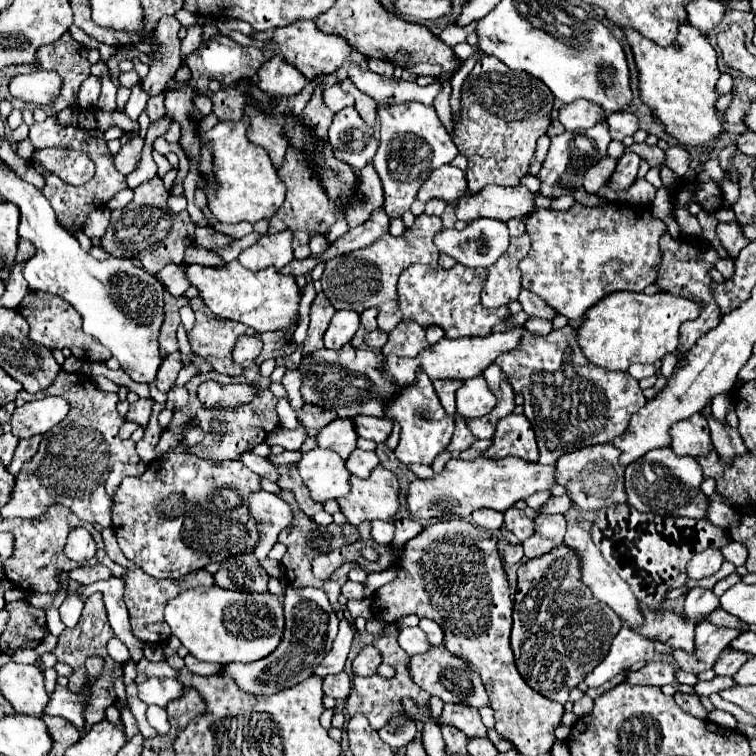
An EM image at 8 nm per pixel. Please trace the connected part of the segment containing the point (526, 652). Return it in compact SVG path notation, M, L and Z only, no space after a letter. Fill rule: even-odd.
M559 545L549 553L525 561L519 571L519 583L515 593L515 609L513 609L513 631L511 631L511 649L515 653L515 663L521 677L535 691L553 699L557 703L565 703L569 699L569 691L577 687L587 673L591 673L607 655L611 647L611 639L623 627L619 615L605 603L597 601L591 595L591 589L579 579L579 557L567 545Z

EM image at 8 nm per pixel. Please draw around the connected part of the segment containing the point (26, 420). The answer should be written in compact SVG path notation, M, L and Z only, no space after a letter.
M43 397L23 407L17 407L11 419L13 433L19 439L29 439L37 433L47 433L61 419L67 417L71 405L63 397Z

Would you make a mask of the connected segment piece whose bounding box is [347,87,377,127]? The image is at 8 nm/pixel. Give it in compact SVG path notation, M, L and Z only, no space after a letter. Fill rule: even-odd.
M353 87L347 89L347 91L351 91L351 95L355 97L355 107L357 107L359 115L373 127L375 125L375 117L377 117L377 103L371 97L363 95L361 91L353 91Z

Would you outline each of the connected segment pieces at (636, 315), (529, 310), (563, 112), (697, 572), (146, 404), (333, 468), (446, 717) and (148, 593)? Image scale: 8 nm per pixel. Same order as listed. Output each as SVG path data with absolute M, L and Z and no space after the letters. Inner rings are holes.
M611 293L585 315L579 345L587 359L603 369L627 371L633 363L657 363L679 345L679 327L699 317L699 305L671 293Z
M521 289L521 295L519 295L519 301L523 305L523 311L529 315L529 317L541 317L541 319L553 319L555 315L555 309L551 309L543 299L539 299L533 291L527 291L527 289Z
M577 99L575 103L567 103L559 109L559 121L567 131L575 131L575 133L593 127L603 117L605 117L603 111L599 111L597 105L585 99Z
M709 547L709 549L693 555L693 559L687 565L687 575L691 579L711 577L711 575L715 575L721 569L723 561L725 561L723 553L719 549L715 549L715 547Z
M147 397L147 399L139 399L135 403L131 403L129 407L129 413L127 413L127 419L129 421L137 421L139 425L147 425L149 423L149 417L151 417L151 409L153 409L153 399Z
M315 447L313 451L303 453L303 459L297 463L297 467L315 501L325 503L351 491L351 473L335 451Z
M447 703L445 709L443 709L443 715L439 719L435 719L437 725L441 723L447 723L447 725L453 725L453 727L459 727L459 731L463 731L469 739L475 739L475 737L487 737L487 729L481 721L481 715L477 709L473 707L467 707L467 705L451 705Z
M103 529L103 541L105 541L105 551L107 551L107 555L109 555L115 563L119 563L119 565L123 565L123 567L129 569L129 573L123 577L123 579L125 579L125 595L123 595L123 601L125 601L125 605L127 605L127 609L129 609L131 629L133 629L133 633L135 633L141 641L151 641L151 643L163 643L163 641L167 641L169 635L171 635L171 631L169 631L169 627L167 627L167 623L165 623L165 619L163 619L163 609L165 609L167 601L173 599L175 595L179 595L179 593L185 591L185 589L191 589L191 587L197 587L197 585L213 585L213 583L215 583L213 575L209 575L205 569L195 571L195 573L191 573L191 575L187 575L187 577L183 577L183 579L179 579L179 581L175 581L175 579L165 579L165 581L151 579L151 575L143 573L139 567L135 567L131 561L125 559L125 555L119 551L115 533L113 533L111 529Z

